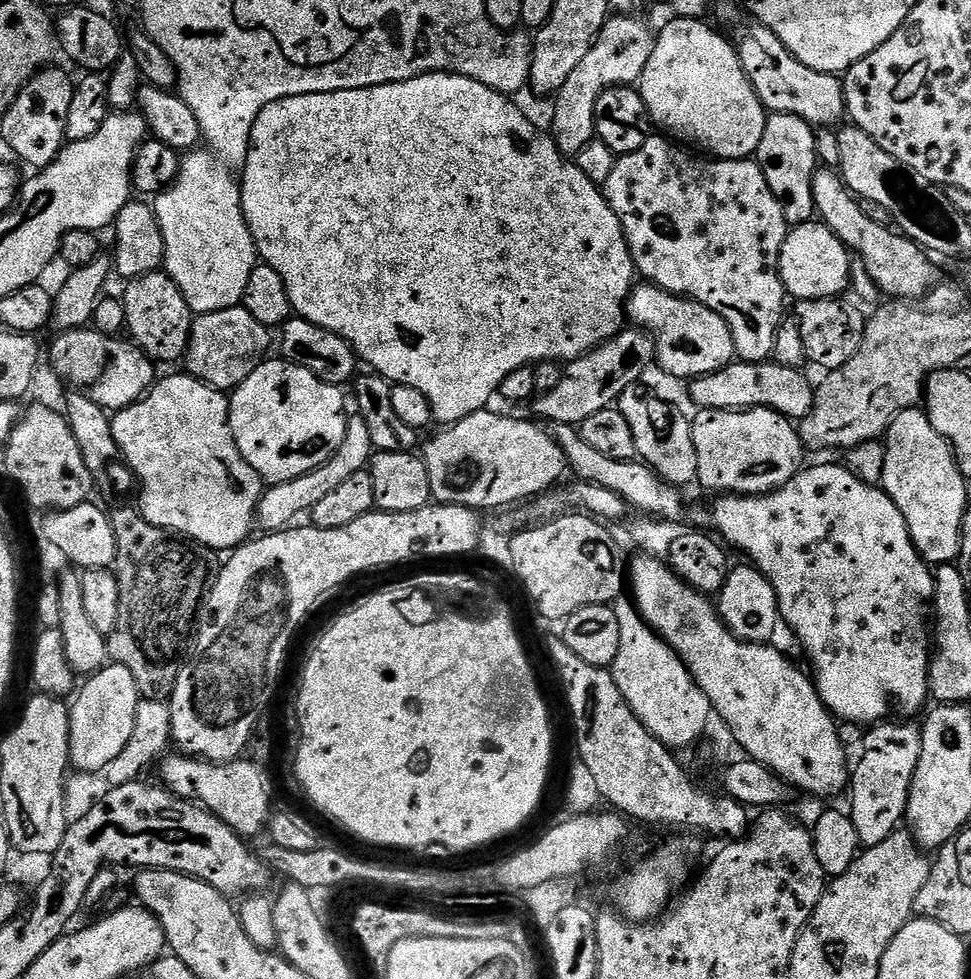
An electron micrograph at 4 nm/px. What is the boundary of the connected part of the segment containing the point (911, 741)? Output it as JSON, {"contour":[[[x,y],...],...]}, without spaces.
{"contour":[[[880,722],[869,732],[872,733],[864,740],[864,753],[857,764],[855,761],[850,776],[850,815],[864,848],[873,848],[878,846],[878,842],[886,842],[886,838],[890,838],[890,834],[901,827],[908,811],[908,795],[918,758],[922,754],[920,728],[912,725],[912,722]]]}

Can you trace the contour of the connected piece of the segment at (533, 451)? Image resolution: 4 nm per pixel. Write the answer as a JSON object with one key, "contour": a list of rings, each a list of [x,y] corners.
{"contour":[[[485,410],[440,430],[422,451],[424,465],[430,474],[433,501],[441,504],[464,504],[477,510],[503,509],[505,506],[516,506],[512,504],[527,496],[536,496],[550,487],[566,472],[564,455],[551,435],[545,429],[543,432],[539,423],[536,424],[531,424],[528,420],[515,420],[512,416],[495,416],[492,410]]]}

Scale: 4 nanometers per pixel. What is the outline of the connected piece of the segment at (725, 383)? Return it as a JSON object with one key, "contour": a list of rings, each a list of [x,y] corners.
{"contour":[[[733,362],[716,372],[695,377],[689,383],[692,385],[688,388],[688,396],[700,410],[742,412],[746,408],[769,408],[781,412],[793,422],[799,422],[813,408],[815,398],[815,387],[808,382],[804,374],[801,369],[782,366],[775,362]]]}

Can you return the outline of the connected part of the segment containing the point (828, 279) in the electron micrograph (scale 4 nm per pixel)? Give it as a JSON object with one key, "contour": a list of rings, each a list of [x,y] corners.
{"contour":[[[823,222],[793,227],[780,255],[780,280],[784,284],[785,293],[796,300],[843,297],[844,291],[849,291],[854,271],[851,259],[850,250]]]}

